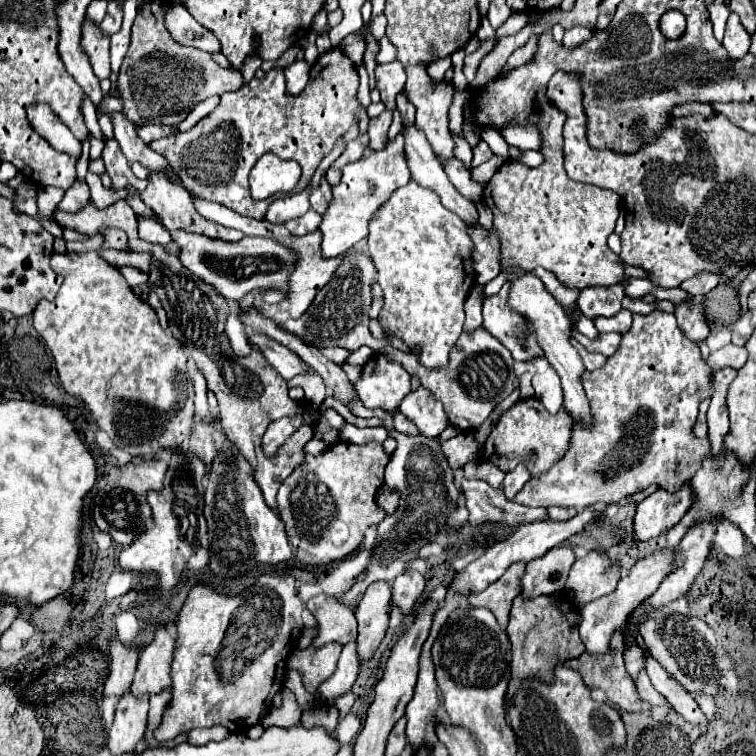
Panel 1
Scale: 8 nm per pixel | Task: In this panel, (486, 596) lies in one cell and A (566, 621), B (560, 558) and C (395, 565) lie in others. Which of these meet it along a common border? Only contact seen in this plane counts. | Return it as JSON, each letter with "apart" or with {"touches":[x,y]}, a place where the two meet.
{"A":{"touches":[509,612]},"B":{"touches":[520,578]},"C":"apart"}

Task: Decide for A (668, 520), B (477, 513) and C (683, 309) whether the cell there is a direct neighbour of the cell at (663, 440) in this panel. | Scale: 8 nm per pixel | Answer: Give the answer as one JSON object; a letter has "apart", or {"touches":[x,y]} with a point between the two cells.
{"A":{"touches":[673,492]},"B":{"touches":[529,507]},"C":{"touches":[681,330]}}

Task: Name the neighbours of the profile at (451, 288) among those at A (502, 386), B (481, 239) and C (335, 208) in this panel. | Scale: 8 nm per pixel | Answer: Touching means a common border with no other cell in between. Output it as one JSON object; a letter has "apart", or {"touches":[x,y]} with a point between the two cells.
{"A":{"touches":[443,365]},"B":{"touches":[471,255]},"C":{"touches":[381,206]}}

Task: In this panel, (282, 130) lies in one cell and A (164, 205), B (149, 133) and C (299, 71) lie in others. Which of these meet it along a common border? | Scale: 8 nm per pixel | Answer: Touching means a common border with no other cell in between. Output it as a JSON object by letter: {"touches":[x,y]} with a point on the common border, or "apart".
{"A":{"touches":[187,189]},"B":{"touches":[164,136]},"C":{"touches":[302,90]}}

